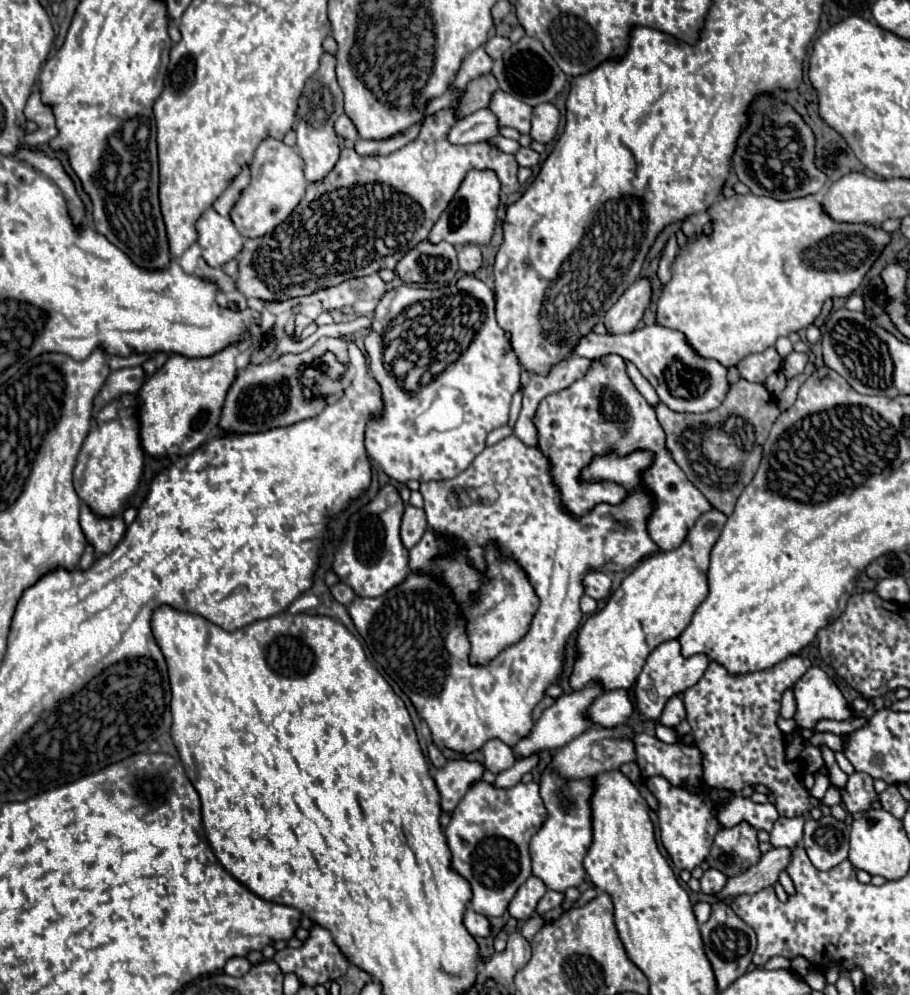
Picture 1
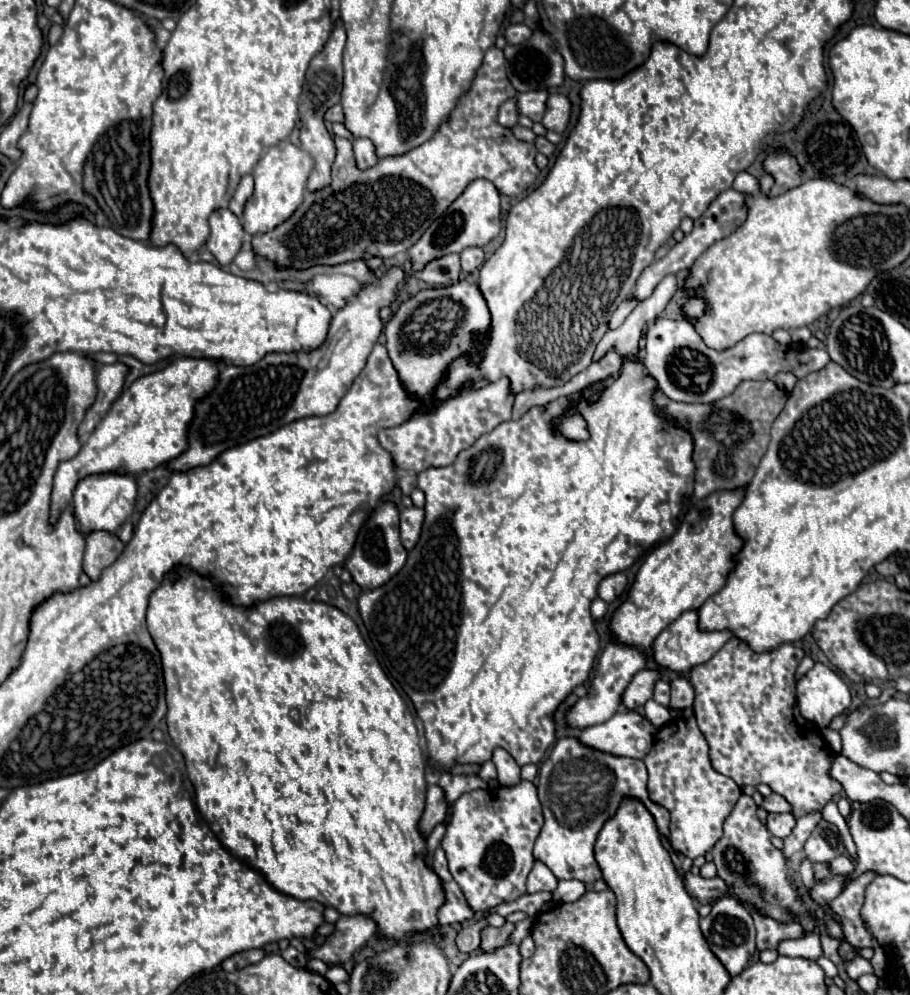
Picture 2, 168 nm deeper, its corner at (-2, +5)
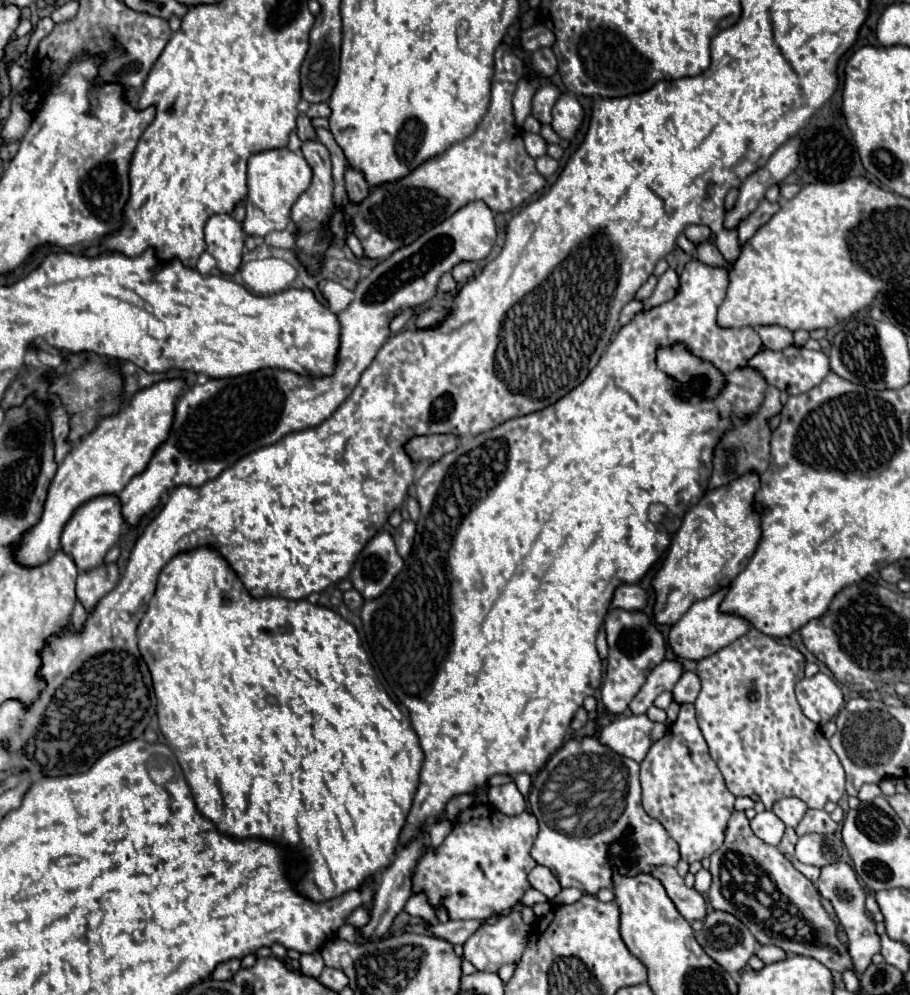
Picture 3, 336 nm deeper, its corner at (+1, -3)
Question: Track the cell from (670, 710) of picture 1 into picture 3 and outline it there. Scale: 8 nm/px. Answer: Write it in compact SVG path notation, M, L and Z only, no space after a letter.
M684 672L684 676L678 680L678 684L672 690L674 700L680 704L694 702L698 692L700 692L700 678L696 676L696 672Z

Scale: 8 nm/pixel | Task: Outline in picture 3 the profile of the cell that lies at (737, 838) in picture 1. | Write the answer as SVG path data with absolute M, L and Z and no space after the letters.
M744 812L732 814L726 828L726 840L710 856L710 862L712 886L708 890L708 902L714 910L736 916L754 934L758 944L772 944L786 954L816 958L826 968L840 974L846 970L858 974L848 944L838 940L838 926L824 910L816 886L794 868L786 854L754 836Z

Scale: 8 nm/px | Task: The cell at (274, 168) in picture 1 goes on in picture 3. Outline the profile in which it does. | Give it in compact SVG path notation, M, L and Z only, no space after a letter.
M288 148L266 150L248 158L248 196L246 196L246 218L242 222L244 232L250 236L266 236L276 230L290 226L290 208L298 196L308 188L312 170L304 156L294 154Z

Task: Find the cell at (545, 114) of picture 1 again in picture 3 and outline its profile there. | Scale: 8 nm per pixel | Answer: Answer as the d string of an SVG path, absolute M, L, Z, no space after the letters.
M562 94L558 102L552 108L552 128L558 132L560 138L570 140L578 132L582 120L584 120L584 108L572 94Z

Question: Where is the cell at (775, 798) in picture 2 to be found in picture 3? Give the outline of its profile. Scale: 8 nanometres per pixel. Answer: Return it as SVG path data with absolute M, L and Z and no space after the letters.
M784 798L774 804L772 812L786 824L786 826L798 826L798 822L804 818L808 806L800 798Z

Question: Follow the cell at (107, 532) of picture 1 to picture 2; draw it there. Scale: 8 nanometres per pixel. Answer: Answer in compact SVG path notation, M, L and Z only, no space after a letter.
M91 530L87 534L83 570L89 574L91 580L97 580L99 572L103 568L107 568L107 564L113 564L123 548L125 548L125 544L121 542L121 538L115 532Z

